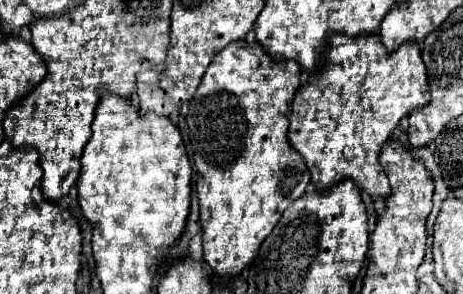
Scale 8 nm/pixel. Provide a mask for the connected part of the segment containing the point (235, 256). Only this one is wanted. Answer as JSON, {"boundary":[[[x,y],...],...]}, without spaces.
{"boundary":[[[238,40],[218,52],[200,88],[184,110],[184,124],[180,124],[184,144],[198,170],[196,192],[200,200],[202,244],[204,260],[216,276],[234,276],[256,256],[260,242],[272,232],[280,214],[300,198],[308,184],[310,174],[304,158],[288,142],[288,114],[292,98],[300,86],[300,66],[294,60],[272,60],[258,42]]]}

